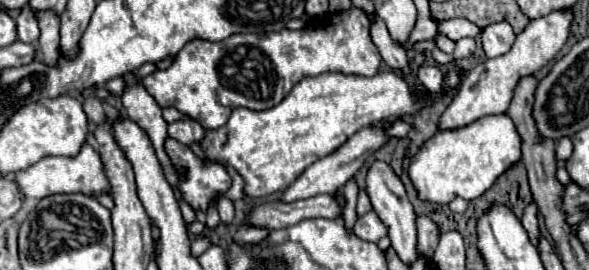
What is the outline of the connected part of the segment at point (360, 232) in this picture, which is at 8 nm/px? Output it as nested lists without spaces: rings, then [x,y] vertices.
[[[368,211],[366,215],[358,217],[356,225],[354,225],[354,233],[364,239],[364,241],[378,241],[382,239],[388,231],[386,231],[386,225],[378,219],[378,215],[374,211]]]

